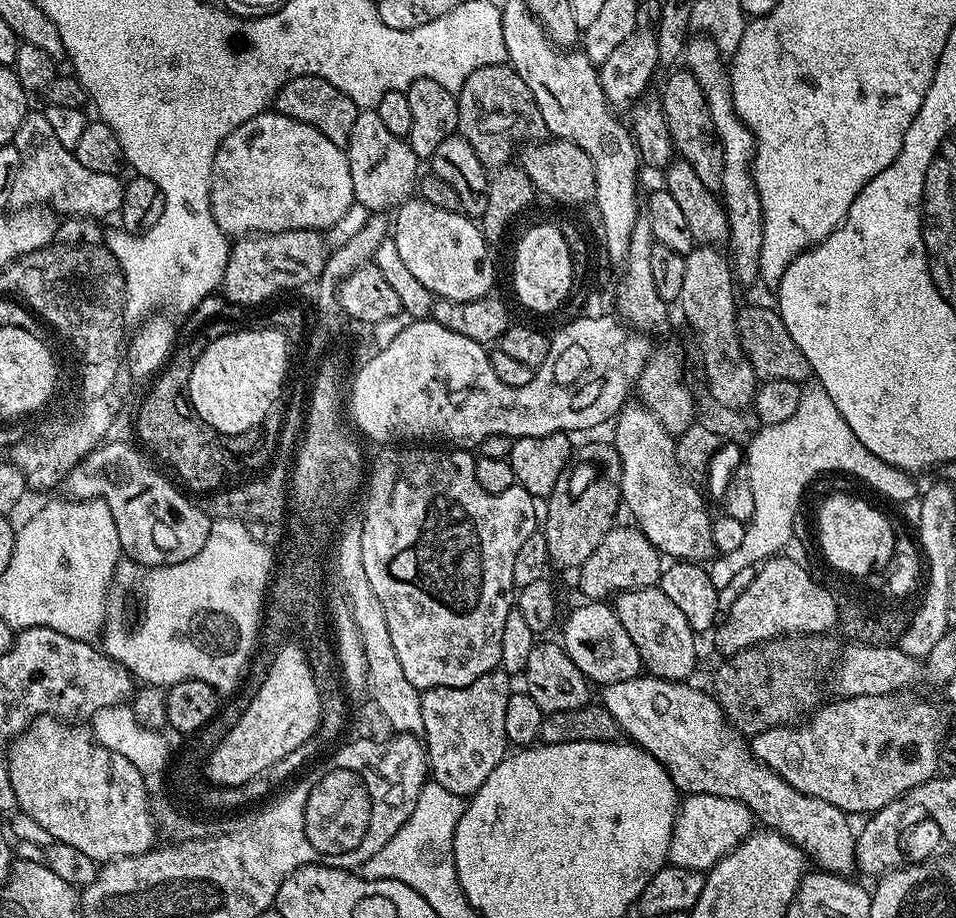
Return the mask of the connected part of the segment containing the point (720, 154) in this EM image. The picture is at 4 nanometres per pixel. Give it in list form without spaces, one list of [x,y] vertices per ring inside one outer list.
[[[687,70],[672,72],[664,84],[664,93],[659,93],[658,99],[666,126],[670,126],[672,147],[678,153],[679,159],[690,162],[694,166],[694,174],[702,178],[703,184],[713,190],[719,189],[724,169],[724,151],[720,145],[720,137],[712,125],[708,103],[704,97],[702,86],[694,78],[694,74]]]

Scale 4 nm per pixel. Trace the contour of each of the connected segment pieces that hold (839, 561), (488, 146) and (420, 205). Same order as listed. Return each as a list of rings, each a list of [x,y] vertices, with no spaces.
[[[836,492],[821,502],[816,532],[820,535],[820,552],[825,562],[848,576],[868,576],[871,572],[884,570],[898,535],[897,529],[892,529],[891,522],[874,505],[844,492]]]
[[[507,63],[474,70],[474,74],[462,82],[460,91],[456,93],[456,101],[459,135],[474,146],[474,154],[478,154],[489,170],[503,168],[517,155],[518,146],[545,131],[544,119],[532,100],[530,86],[526,86],[526,82],[522,82],[522,78],[518,78],[516,71]]]
[[[409,198],[395,209],[394,239],[400,256],[413,272],[414,278],[442,300],[470,302],[493,291],[496,268],[492,265],[489,241],[484,239],[479,223],[463,212],[438,210],[430,202]]]

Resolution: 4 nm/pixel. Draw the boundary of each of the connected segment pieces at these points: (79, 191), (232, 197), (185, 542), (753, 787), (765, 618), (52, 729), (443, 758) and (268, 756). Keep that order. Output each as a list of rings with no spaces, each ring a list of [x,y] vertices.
[[[32,110],[25,116],[22,126],[16,131],[15,146],[20,165],[10,190],[10,205],[13,209],[45,205],[65,217],[90,216],[105,218],[119,213],[124,197],[124,184],[119,175],[94,174],[78,162],[73,149],[58,142],[50,122],[46,122],[43,111]]]
[[[275,110],[262,111],[254,118],[250,118],[250,122],[242,122],[242,126],[238,126],[238,130],[226,134],[226,138],[220,143],[218,150],[214,154],[212,181],[210,182],[210,210],[214,214],[214,222],[229,238],[270,232],[290,232],[292,230],[330,229],[334,226],[334,222],[338,222],[338,218],[342,218],[342,214],[346,214],[346,210],[350,210],[350,206],[354,202],[353,194],[354,182],[350,182],[347,151],[341,145],[330,142],[330,138],[326,138],[326,134],[314,130],[314,126],[310,126],[306,122],[298,122],[294,118],[284,116]]]
[[[112,443],[101,444],[86,459],[80,461],[78,466],[74,466],[62,485],[63,491],[68,491],[65,493],[74,500],[104,500],[106,506],[110,506],[110,514],[114,514],[114,526],[118,526],[120,551],[131,563],[150,569],[194,558],[194,554],[198,554],[198,550],[206,546],[212,525],[212,520],[205,514],[203,507],[196,505],[195,508],[192,505],[195,503],[185,493],[179,492],[175,483],[163,471],[155,472],[148,465],[149,457],[139,447],[136,449],[128,444]]]
[[[641,674],[630,678],[626,682],[614,682],[613,684],[603,685],[602,692],[602,703],[606,710],[610,710],[610,714],[614,714],[614,722],[618,722],[621,733],[631,743],[639,744],[640,747],[645,748],[658,763],[670,774],[670,778],[674,782],[677,793],[687,794],[689,796],[697,796],[698,794],[710,794],[711,796],[717,796],[718,798],[730,798],[731,800],[741,800],[750,811],[752,811],[753,817],[757,821],[760,820],[765,829],[775,830],[784,836],[791,844],[798,844],[804,850],[805,857],[809,861],[812,860],[817,869],[825,872],[833,872],[836,876],[848,876],[853,869],[856,868],[856,832],[854,828],[848,825],[850,820],[849,813],[842,811],[838,806],[834,806],[830,802],[826,802],[822,798],[814,798],[810,794],[802,794],[798,790],[794,790],[794,786],[787,784],[773,768],[768,768],[760,760],[756,758],[750,747],[749,741],[745,739],[741,733],[737,732],[735,728],[729,724],[728,720],[724,717],[724,711],[720,709],[720,703],[716,701],[715,695],[703,692],[700,688],[691,688],[691,683],[681,682],[679,680],[663,680],[657,676],[650,676],[647,674]]]
[[[777,554],[771,560],[764,561],[756,568],[756,577],[742,590],[740,597],[723,613],[722,619],[715,625],[716,648],[721,657],[733,656],[743,648],[752,648],[765,640],[775,640],[777,636],[789,634],[828,634],[838,624],[838,600],[835,600],[802,565],[791,560],[788,554]]]
[[[38,716],[35,720],[32,721],[31,724],[28,725],[27,728],[24,729],[23,732],[20,733],[19,736],[16,737],[15,740],[12,741],[11,744],[8,745],[8,755],[6,757],[6,763],[8,765],[8,777],[10,778],[10,786],[14,790],[14,798],[16,799],[16,807],[19,809],[21,813],[26,816],[29,816],[34,820],[34,822],[38,822],[41,829],[46,833],[46,835],[51,838],[55,843],[65,844],[66,846],[74,846],[77,850],[82,850],[82,853],[86,854],[90,859],[97,862],[107,862],[109,860],[121,860],[122,858],[126,858],[127,856],[137,856],[138,854],[146,854],[147,852],[152,851],[154,845],[158,840],[158,824],[154,819],[154,814],[152,818],[152,812],[148,809],[148,792],[144,789],[144,780],[146,780],[145,773],[139,772],[136,769],[136,761],[131,760],[130,758],[126,758],[124,753],[122,752],[111,752],[110,749],[102,747],[102,745],[96,743],[96,737],[93,735],[91,731],[88,732],[84,729],[84,726],[81,726],[76,722],[65,722],[55,716]]]
[[[497,670],[482,674],[470,686],[423,689],[422,743],[428,750],[431,779],[450,794],[470,798],[490,778],[494,766],[506,758],[510,745],[506,738],[506,702],[510,695],[510,677]]]
[[[285,643],[274,658],[268,677],[244,709],[242,718],[238,718],[238,726],[231,728],[209,753],[202,768],[209,782],[220,784],[221,789],[237,788],[286,758],[286,754],[305,747],[321,725],[320,691],[303,647],[299,643]]]

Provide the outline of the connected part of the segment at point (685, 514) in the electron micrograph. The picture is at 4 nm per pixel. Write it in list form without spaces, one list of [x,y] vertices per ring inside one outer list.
[[[628,402],[615,417],[616,437],[614,443],[622,462],[620,499],[623,507],[632,515],[631,523],[660,552],[661,557],[672,562],[708,562],[713,559],[716,547],[712,537],[713,517],[708,516],[704,496],[691,484],[689,473],[681,468],[676,457],[676,442],[673,433],[667,432],[662,422],[640,402]]]

